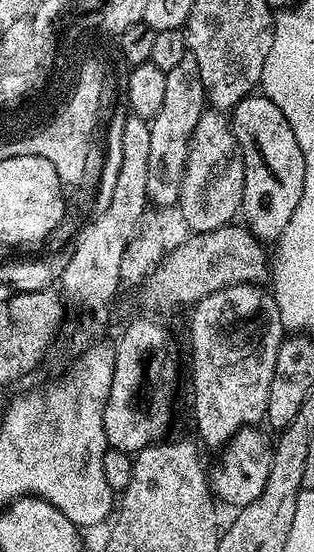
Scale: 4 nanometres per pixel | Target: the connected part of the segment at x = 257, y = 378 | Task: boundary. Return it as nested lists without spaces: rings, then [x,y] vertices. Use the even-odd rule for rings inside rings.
[[[245,282],[228,288],[220,288],[208,296],[204,296],[199,302],[194,303],[190,314],[190,362],[194,365],[194,418],[198,421],[198,430],[206,438],[214,438],[217,434],[231,436],[243,427],[251,424],[261,423],[266,416],[266,405],[268,404],[268,388],[272,388],[272,376],[276,372],[276,352],[280,348],[284,337],[284,327],[280,320],[278,305],[273,293],[269,289],[258,284]]]

